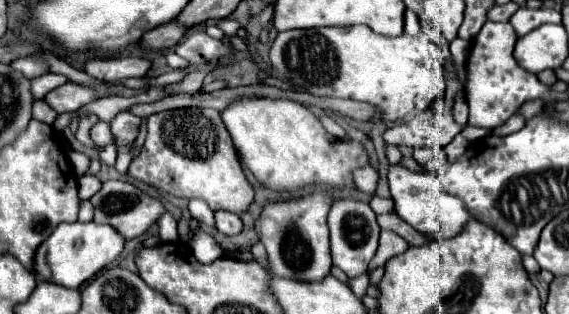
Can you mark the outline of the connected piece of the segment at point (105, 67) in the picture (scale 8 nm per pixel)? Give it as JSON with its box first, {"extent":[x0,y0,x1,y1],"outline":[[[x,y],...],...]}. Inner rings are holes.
{"extent":[85,58,151,84],"outline":[[[95,58],[89,60],[85,66],[85,72],[93,76],[95,80],[115,84],[125,78],[141,78],[147,74],[151,62],[145,58]]]}

